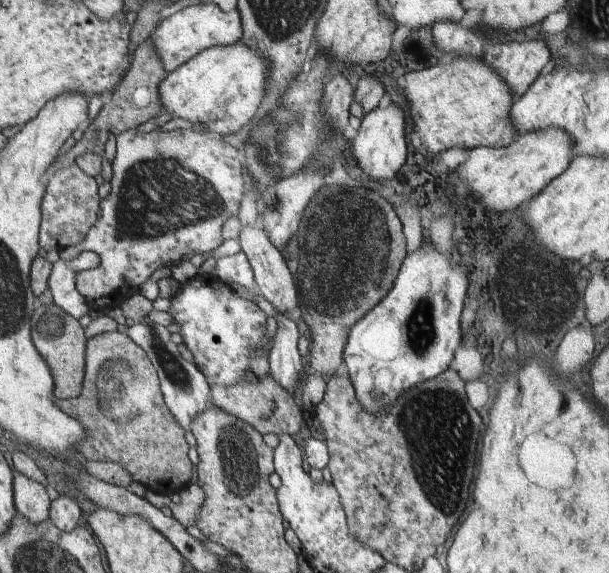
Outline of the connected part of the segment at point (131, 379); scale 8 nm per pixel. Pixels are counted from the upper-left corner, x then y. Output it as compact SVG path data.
M114 331L88 339L81 395L74 399L54 398L53 403L86 430L85 437L75 446L80 459L118 463L129 472L132 481L160 494L179 492L190 483L193 464L188 457L190 446L184 437L186 431L175 421L163 401L161 384L150 358L128 334Z

